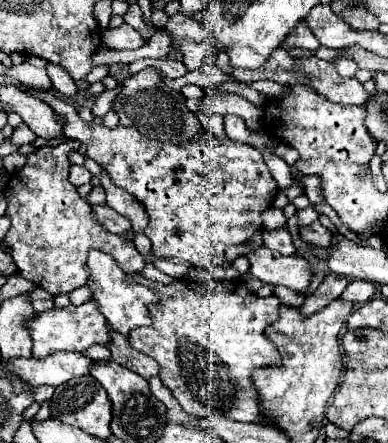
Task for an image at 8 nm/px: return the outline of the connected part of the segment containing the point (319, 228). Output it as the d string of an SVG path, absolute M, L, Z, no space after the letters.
M316 220L316 222L300 228L300 238L302 238L304 242L316 244L316 246L320 246L320 248L328 248L328 246L330 246L330 234L332 234L332 232L330 232L328 228L324 228L324 226L320 224L320 220Z

